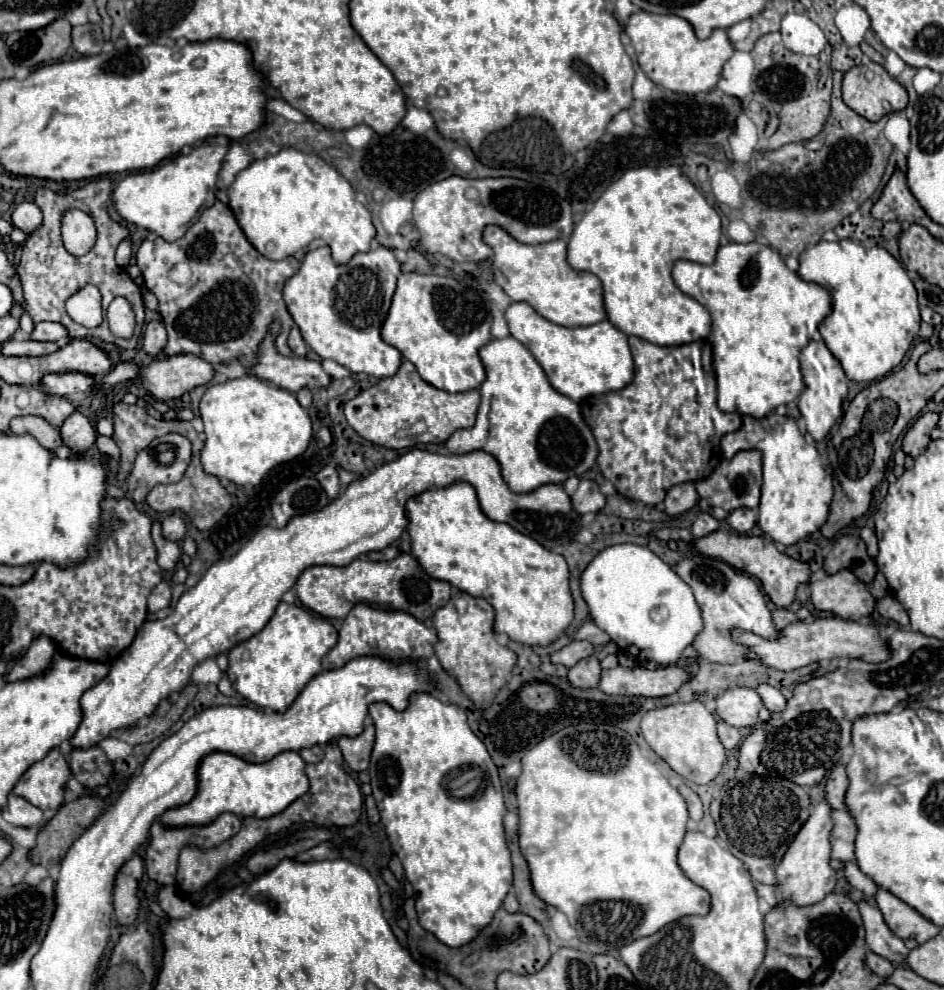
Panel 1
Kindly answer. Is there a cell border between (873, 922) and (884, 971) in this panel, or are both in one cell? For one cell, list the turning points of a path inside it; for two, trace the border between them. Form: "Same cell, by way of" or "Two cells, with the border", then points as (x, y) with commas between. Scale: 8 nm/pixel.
Two cells, with the border (866, 951), (872, 951), (874, 954), (890, 960), (896, 966)

